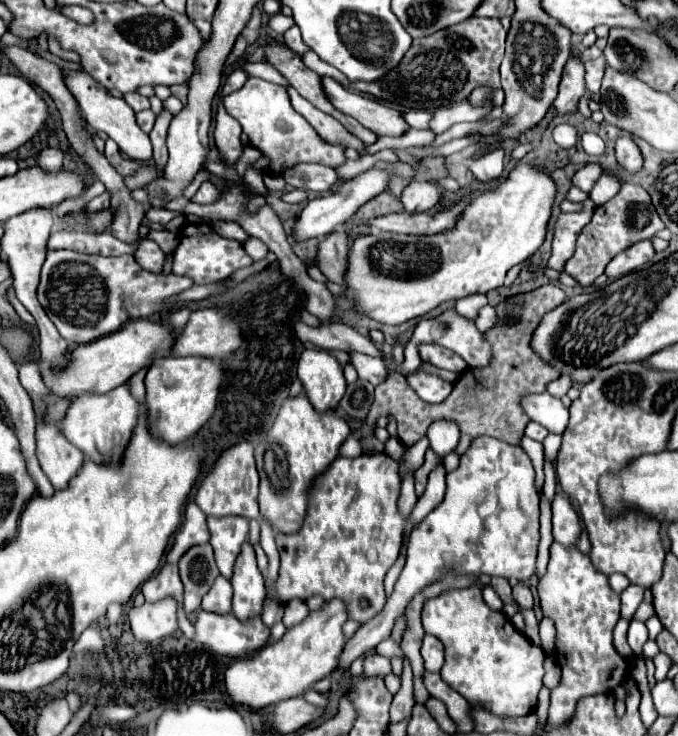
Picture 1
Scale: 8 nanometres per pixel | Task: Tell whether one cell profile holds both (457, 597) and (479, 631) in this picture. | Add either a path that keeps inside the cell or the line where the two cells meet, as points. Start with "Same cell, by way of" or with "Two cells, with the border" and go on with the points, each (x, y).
Same cell, by way of (467, 615)

